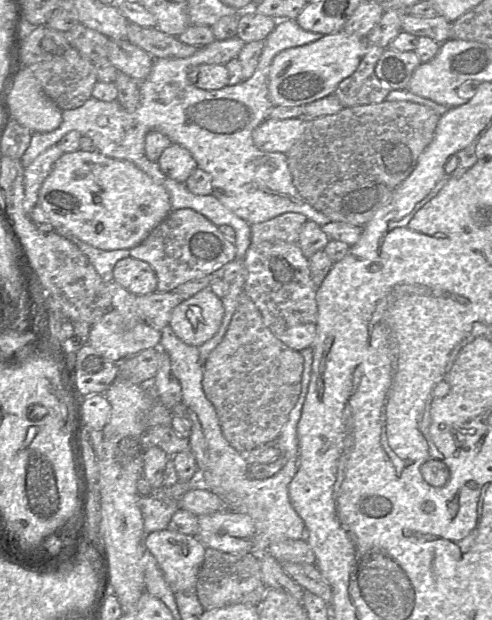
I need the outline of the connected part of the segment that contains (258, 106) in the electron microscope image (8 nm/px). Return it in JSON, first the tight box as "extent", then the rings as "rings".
{"extent":[21,19,331,226],"rings":[[[282,19],[277,22],[277,25],[275,28],[272,30],[272,32],[265,38],[264,40],[264,47],[261,52],[257,68],[254,72],[254,74],[246,79],[241,81],[240,83],[237,83],[232,86],[226,85],[223,88],[216,89],[216,90],[204,90],[195,87],[193,84],[188,79],[188,74],[191,71],[191,69],[195,66],[201,65],[201,64],[223,64],[225,65],[228,61],[230,61],[233,58],[237,58],[239,52],[245,45],[245,42],[242,41],[240,38],[237,36],[234,36],[231,39],[227,40],[214,40],[212,43],[199,47],[197,51],[190,57],[186,58],[160,58],[160,59],[154,59],[152,69],[150,74],[147,76],[147,78],[143,81],[140,82],[139,84],[139,89],[140,89],[140,105],[139,107],[134,111],[134,112],[128,112],[126,111],[117,101],[112,101],[112,102],[105,102],[98,100],[96,98],[90,97],[81,107],[71,109],[71,110],[64,110],[62,111],[62,123],[61,125],[55,129],[54,131],[51,132],[45,132],[45,133],[39,133],[39,132],[34,132],[31,137],[31,142],[27,150],[25,151],[24,155],[21,158],[21,162],[24,169],[24,190],[25,190],[25,196],[24,196],[24,201],[23,201],[23,207],[24,211],[26,214],[30,214],[31,210],[37,205],[38,203],[38,196],[39,196],[39,190],[45,181],[45,179],[49,176],[51,173],[54,164],[56,161],[64,154],[62,148],[60,147],[60,140],[68,134],[70,131],[78,131],[82,136],[88,136],[90,137],[94,144],[97,147],[97,151],[100,152],[101,154],[114,158],[114,159],[119,159],[119,160],[127,160],[135,164],[138,168],[140,168],[142,171],[144,171],[147,175],[149,175],[154,182],[160,182],[160,183],[165,183],[165,180],[163,179],[163,176],[166,176],[160,169],[158,162],[150,161],[146,155],[145,155],[145,137],[148,132],[150,131],[158,131],[161,132],[162,134],[166,135],[172,143],[176,143],[181,145],[182,147],[186,148],[193,156],[195,161],[197,162],[197,166],[210,174],[211,179],[212,179],[212,193],[225,207],[230,209],[234,214],[236,214],[238,217],[242,218],[244,221],[246,221],[249,225],[253,225],[256,223],[260,222],[265,222],[267,220],[270,220],[276,216],[279,216],[284,213],[289,213],[289,212],[295,212],[295,213],[301,213],[306,216],[308,220],[314,221],[317,223],[319,226],[324,226],[331,222],[331,219],[322,214],[321,212],[317,211],[314,209],[306,200],[299,194],[297,191],[296,187],[293,184],[292,180],[292,175],[289,171],[288,168],[288,162],[287,162],[287,157],[286,154],[280,153],[280,152],[266,152],[262,151],[259,148],[257,148],[253,142],[252,138],[252,133],[254,129],[260,125],[264,120],[266,120],[269,117],[270,111],[273,107],[272,102],[270,101],[269,98],[269,93],[268,93],[268,77],[269,77],[269,70],[270,70],[270,65],[272,63],[272,60],[274,57],[280,53],[281,51],[292,48],[292,47],[297,47],[297,46],[302,46],[306,45],[309,43],[312,43],[314,41],[319,40],[321,37],[323,37],[322,34],[320,33],[315,33],[315,32],[309,32],[304,29],[302,29],[294,19]]]}

